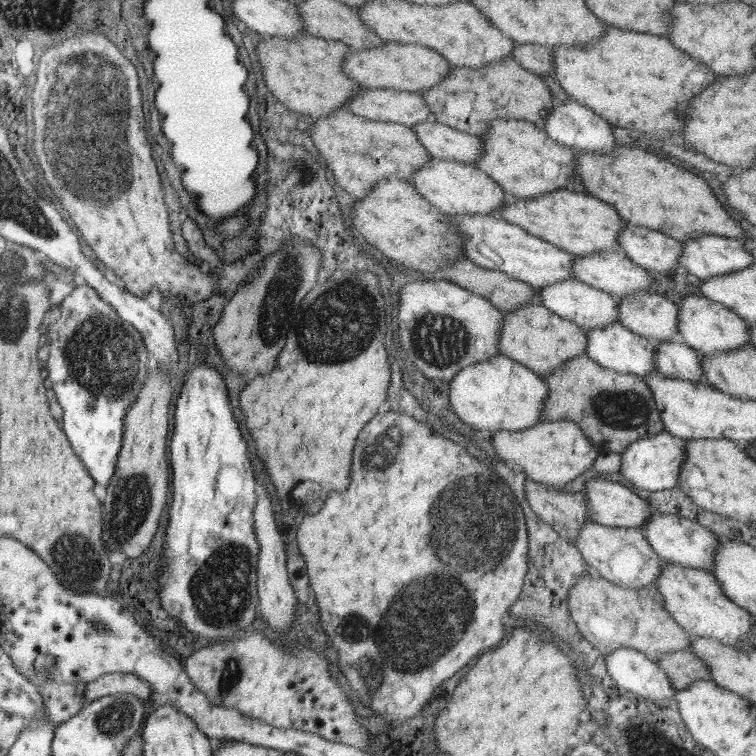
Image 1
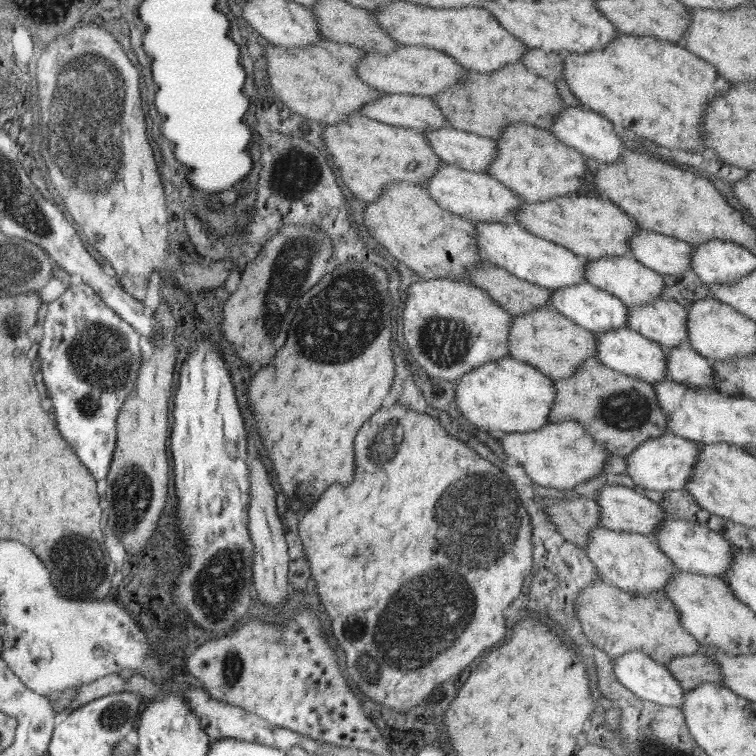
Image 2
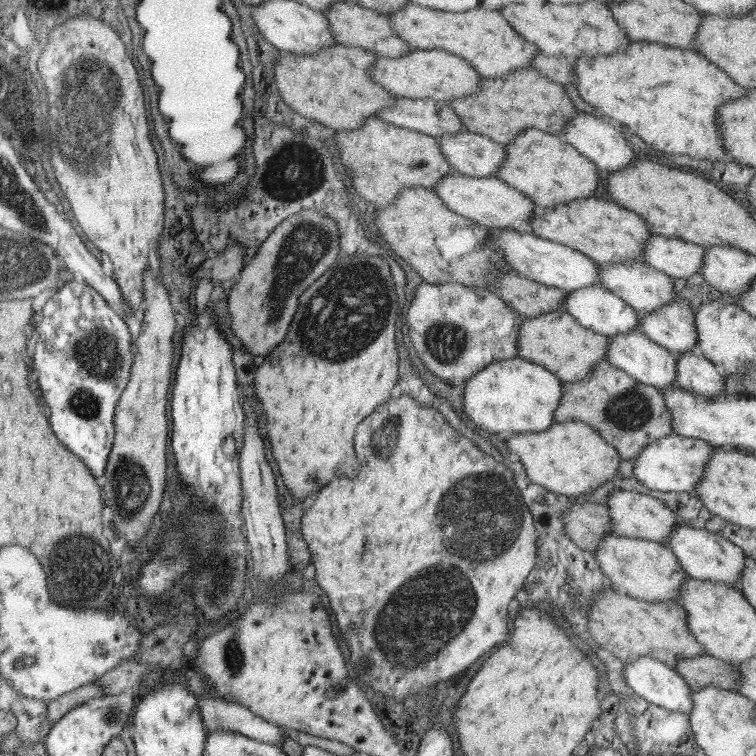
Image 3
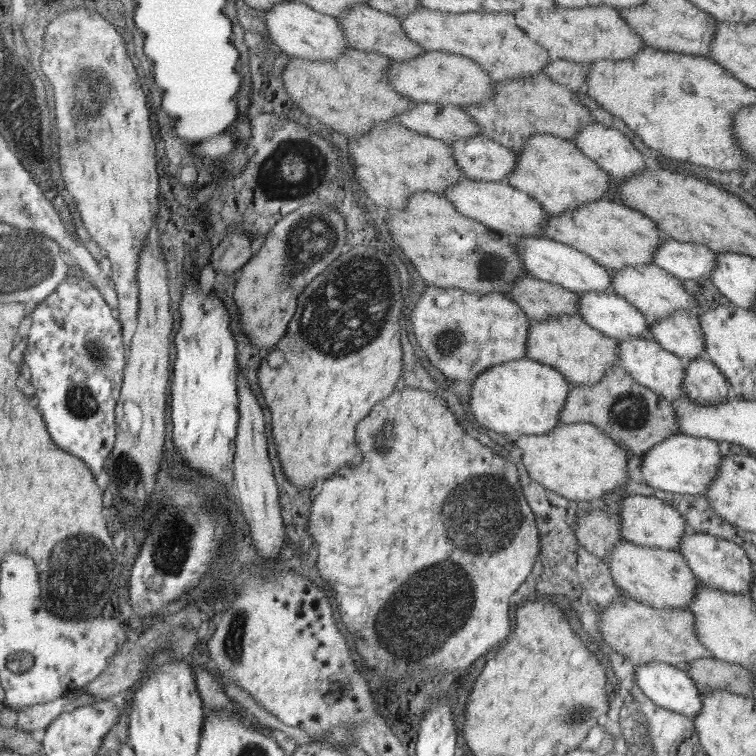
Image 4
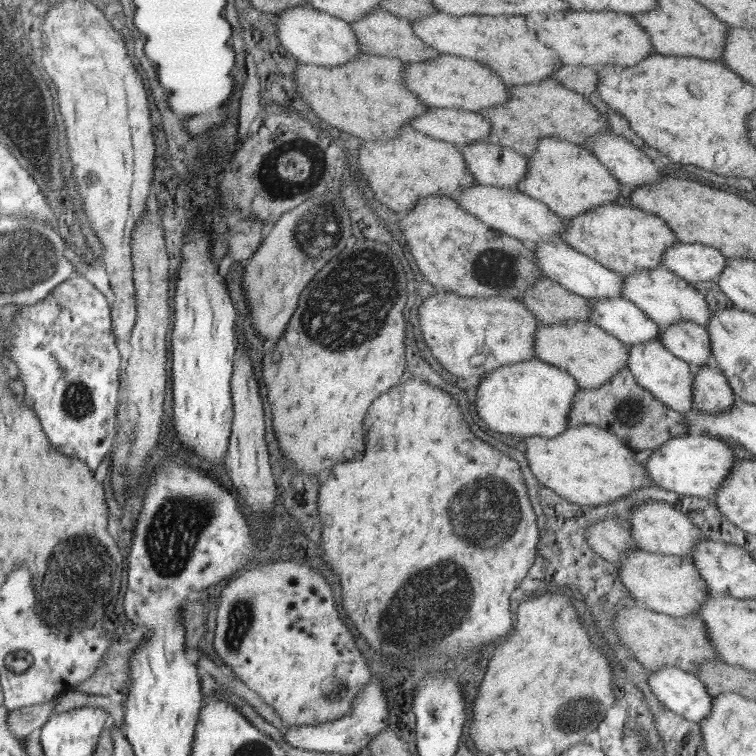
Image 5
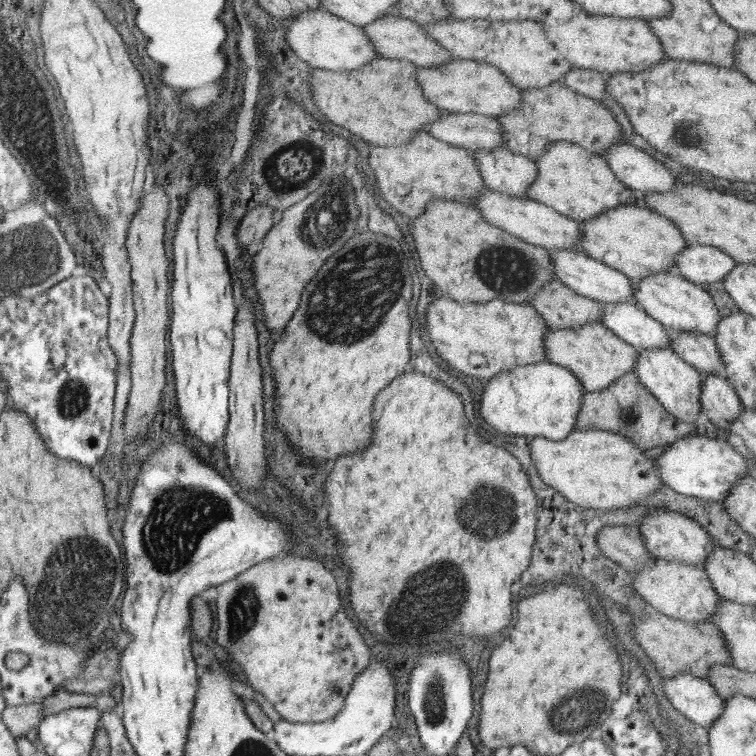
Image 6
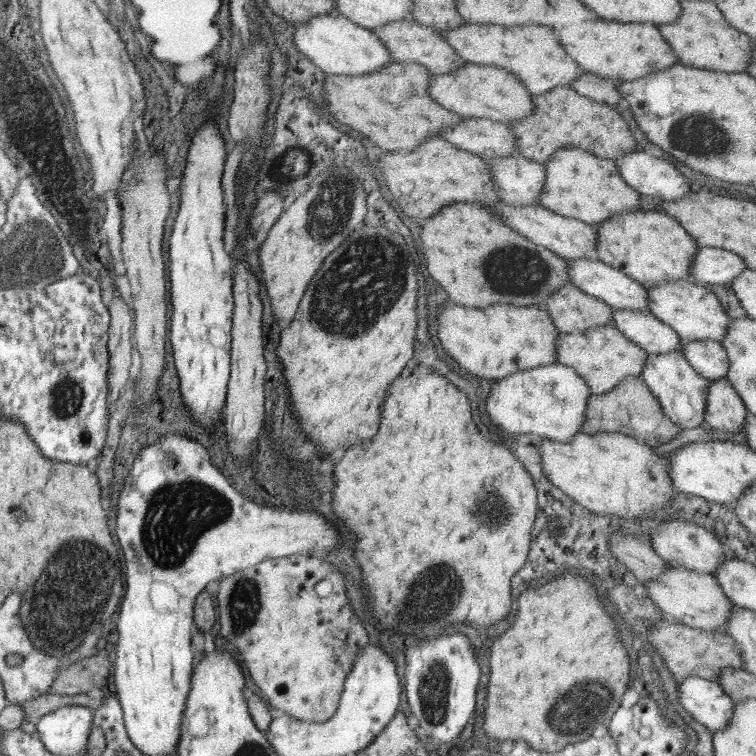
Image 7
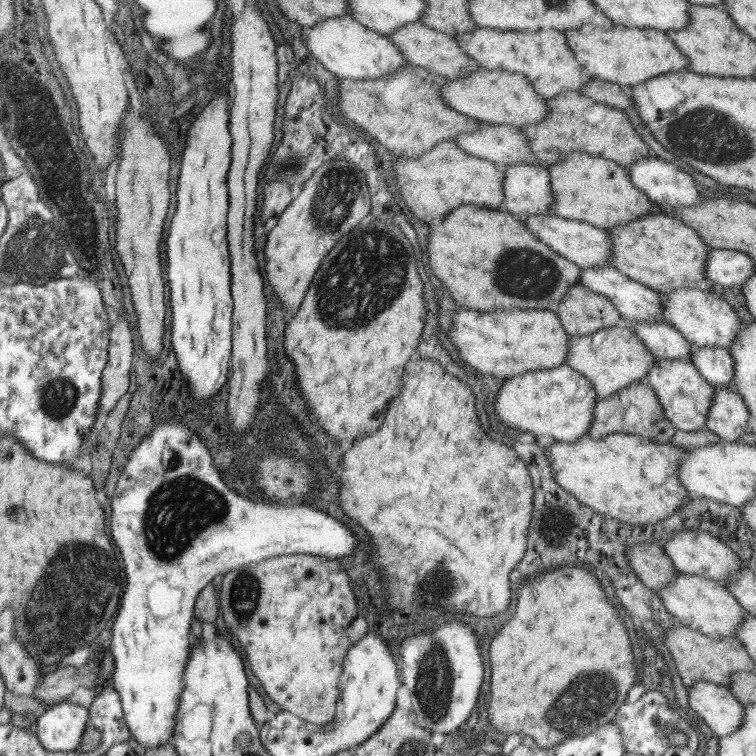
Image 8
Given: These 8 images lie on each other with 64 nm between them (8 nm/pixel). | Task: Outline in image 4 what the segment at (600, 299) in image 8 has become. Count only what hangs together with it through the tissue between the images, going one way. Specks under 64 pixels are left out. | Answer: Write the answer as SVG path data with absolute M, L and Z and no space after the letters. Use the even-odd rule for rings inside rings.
M534 277L516 279L507 297L531 320L546 321L561 314L578 315L578 293Z

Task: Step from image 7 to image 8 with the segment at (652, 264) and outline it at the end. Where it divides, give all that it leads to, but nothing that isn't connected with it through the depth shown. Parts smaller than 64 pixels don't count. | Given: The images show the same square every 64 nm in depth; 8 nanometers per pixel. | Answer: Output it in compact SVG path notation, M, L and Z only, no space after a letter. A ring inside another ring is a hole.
M662 213L649 214L628 224L608 228L608 232L613 242L610 265L635 282L643 283L660 294L672 293L676 289L719 292L719 286L710 282L704 274L712 248L682 219Z

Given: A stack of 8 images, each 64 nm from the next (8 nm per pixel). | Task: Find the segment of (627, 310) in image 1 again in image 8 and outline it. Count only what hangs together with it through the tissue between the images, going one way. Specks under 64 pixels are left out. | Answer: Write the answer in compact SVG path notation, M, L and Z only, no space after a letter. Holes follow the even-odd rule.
M719 346L694 347L689 360L715 388L720 386L732 387L735 362L729 349Z

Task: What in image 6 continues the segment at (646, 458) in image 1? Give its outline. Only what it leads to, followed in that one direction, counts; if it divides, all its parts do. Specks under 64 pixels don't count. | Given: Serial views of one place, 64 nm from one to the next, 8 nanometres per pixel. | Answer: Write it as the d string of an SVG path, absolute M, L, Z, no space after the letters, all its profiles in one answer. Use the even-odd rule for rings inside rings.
M706 430L702 435L679 438L655 462L666 490L708 501L725 500L737 480L755 466L754 462L748 465L748 458L734 449L731 442Z

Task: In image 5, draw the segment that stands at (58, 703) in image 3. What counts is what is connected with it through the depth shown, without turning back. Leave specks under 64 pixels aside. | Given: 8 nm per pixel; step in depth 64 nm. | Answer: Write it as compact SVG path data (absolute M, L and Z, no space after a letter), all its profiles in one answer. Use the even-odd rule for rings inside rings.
M48 700L42 704L35 704L7 712L7 725L16 739L26 739L33 730L42 725L55 714L56 702Z

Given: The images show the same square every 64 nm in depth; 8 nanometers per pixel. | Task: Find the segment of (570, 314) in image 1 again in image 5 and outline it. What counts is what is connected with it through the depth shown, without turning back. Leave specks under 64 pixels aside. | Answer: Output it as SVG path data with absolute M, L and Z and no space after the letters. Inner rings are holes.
M626 298L588 300L593 304L589 320L622 343L640 344L659 340L660 327L640 307Z

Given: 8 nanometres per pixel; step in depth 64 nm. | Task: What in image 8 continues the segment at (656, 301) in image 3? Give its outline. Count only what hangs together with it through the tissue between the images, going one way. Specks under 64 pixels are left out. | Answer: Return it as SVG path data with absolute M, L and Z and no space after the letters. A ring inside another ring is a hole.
M676 289L660 294L663 298L663 322L676 328L692 346L719 346L729 349L742 327L740 317L719 293L698 289Z

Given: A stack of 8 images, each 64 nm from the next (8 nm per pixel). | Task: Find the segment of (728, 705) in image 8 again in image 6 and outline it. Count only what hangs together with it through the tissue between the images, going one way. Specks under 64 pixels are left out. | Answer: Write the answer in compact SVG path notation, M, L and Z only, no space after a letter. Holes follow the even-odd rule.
M677 672L673 676L664 675L664 692L672 706L674 706L674 713L693 721L706 729L710 728L715 721L718 721L720 715L725 709L725 698L722 698L712 686L708 679L698 678L688 672Z

